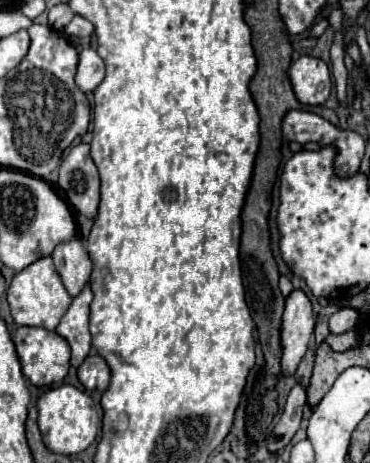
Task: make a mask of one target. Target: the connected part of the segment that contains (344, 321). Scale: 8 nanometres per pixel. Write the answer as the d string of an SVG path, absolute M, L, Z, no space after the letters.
M340 308L330 316L330 330L332 334L348 332L354 326L354 310L352 308Z

